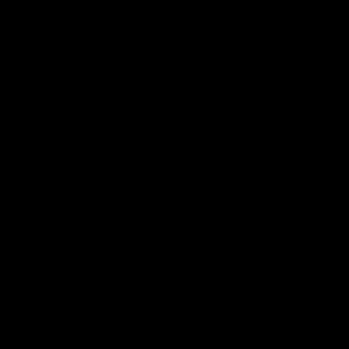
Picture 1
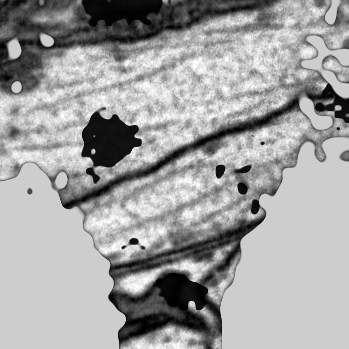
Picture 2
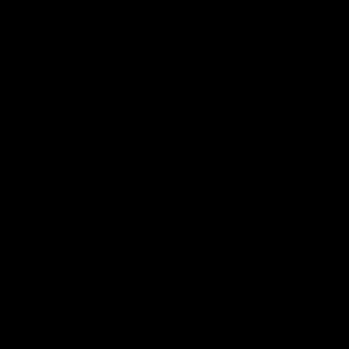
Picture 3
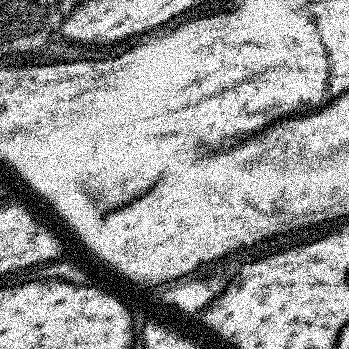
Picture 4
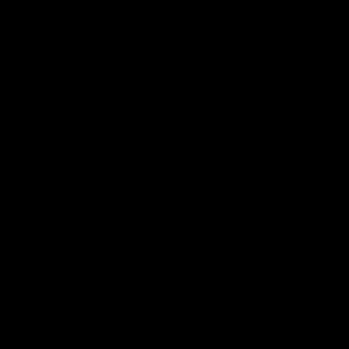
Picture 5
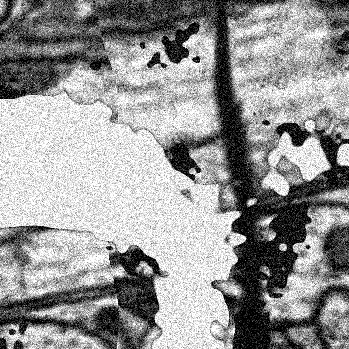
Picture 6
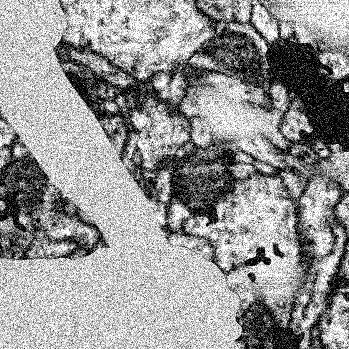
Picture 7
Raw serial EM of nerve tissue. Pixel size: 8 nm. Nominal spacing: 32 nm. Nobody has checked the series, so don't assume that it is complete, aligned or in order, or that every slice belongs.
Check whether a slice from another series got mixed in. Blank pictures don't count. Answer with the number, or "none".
7

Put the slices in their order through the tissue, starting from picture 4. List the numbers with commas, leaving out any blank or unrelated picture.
4, 2, 6

